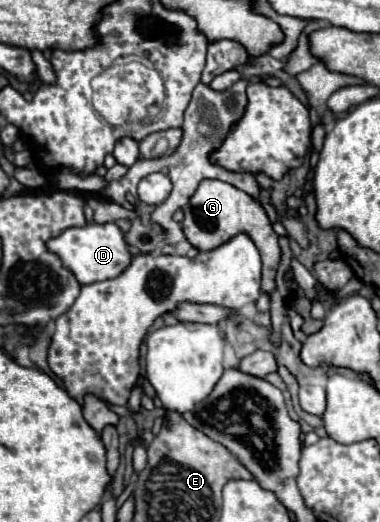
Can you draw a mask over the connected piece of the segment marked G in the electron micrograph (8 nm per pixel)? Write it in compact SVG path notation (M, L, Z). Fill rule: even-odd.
M202 180L190 202L184 206L182 230L186 234L186 240L200 252L214 250L236 234L248 234L262 256L262 292L272 296L272 292L276 290L276 270L280 266L280 246L278 234L272 230L272 224L258 200L222 180Z

